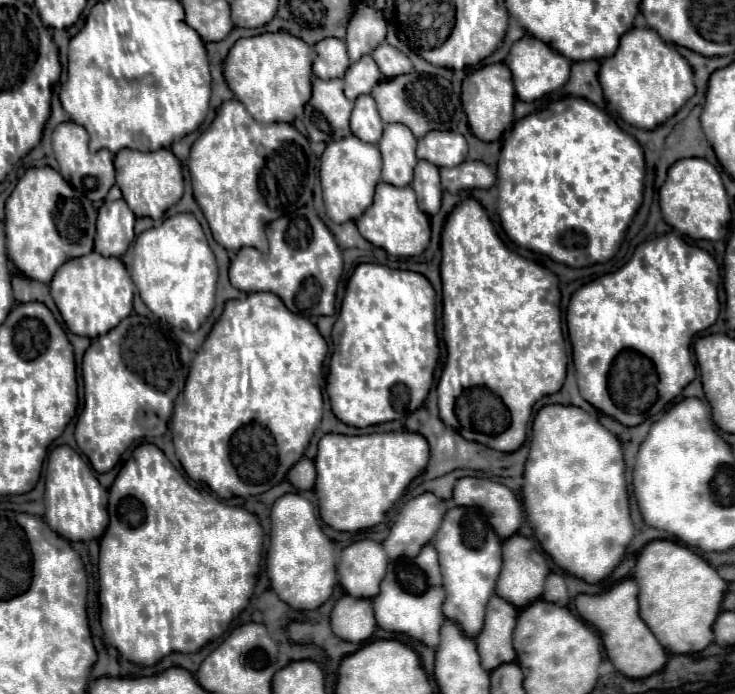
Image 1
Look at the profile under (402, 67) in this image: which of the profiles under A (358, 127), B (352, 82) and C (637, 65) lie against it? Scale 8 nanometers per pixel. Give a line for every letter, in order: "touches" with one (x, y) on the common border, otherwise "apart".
A: apart
B: touches (377, 66)
C: apart

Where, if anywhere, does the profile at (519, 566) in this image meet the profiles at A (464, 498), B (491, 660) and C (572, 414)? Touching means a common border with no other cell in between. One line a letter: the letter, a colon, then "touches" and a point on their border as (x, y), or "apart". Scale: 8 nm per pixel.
A: touches (509, 536)
B: touches (506, 601)
C: touches (541, 549)

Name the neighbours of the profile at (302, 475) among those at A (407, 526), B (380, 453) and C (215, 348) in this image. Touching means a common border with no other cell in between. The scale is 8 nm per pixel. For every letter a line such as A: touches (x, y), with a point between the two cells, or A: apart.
A: apart
B: touches (316, 474)
C: touches (293, 465)

